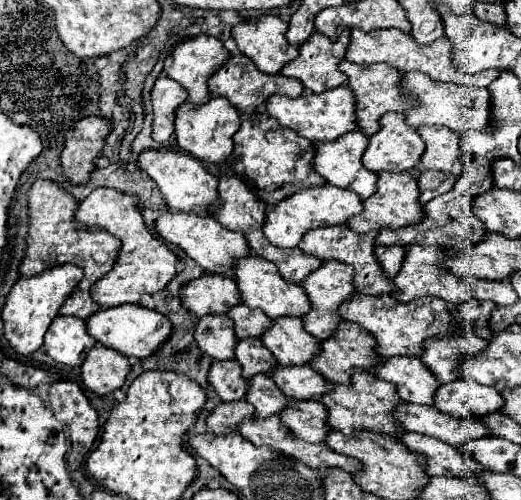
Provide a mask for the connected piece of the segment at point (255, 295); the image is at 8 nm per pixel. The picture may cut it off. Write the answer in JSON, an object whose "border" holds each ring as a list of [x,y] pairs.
{"border":[[[244,257],[236,263],[236,283],[238,283],[240,293],[242,293],[242,303],[252,305],[252,309],[262,309],[270,319],[276,319],[276,317],[302,317],[310,311],[310,301],[308,301],[308,295],[302,289],[302,285],[288,283],[286,279],[282,279],[276,265],[272,265],[270,261],[260,259],[260,257]]]}

